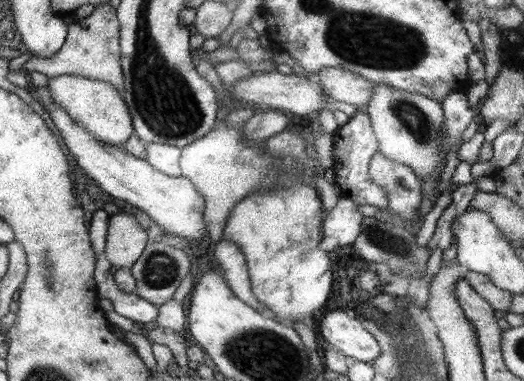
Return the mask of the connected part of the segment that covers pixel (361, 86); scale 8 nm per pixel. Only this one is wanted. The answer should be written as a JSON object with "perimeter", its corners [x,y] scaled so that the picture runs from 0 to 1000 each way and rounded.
{"perimeter":[[[616,176],[605,192],[607,218],[635,265],[670,270],[683,286],[700,276],[712,220],[649,176]]]}

